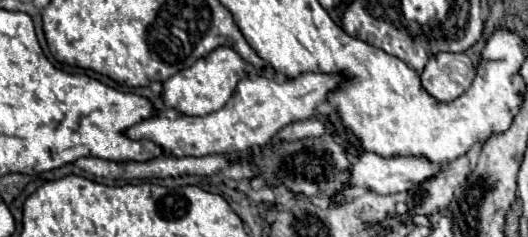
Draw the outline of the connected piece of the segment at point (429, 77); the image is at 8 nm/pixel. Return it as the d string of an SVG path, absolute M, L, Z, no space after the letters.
M439 52L429 58L425 70L421 72L423 88L441 102L459 98L471 86L473 78L475 66L465 52Z

